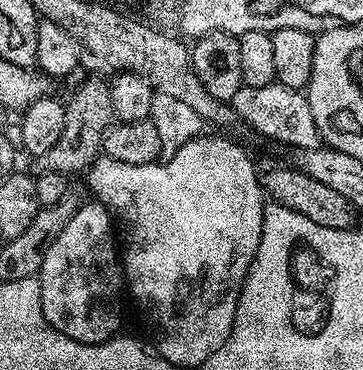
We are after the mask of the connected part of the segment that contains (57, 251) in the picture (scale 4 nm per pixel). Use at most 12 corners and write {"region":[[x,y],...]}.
{"region":[[100,201],[47,247],[41,306],[84,345],[118,332],[123,265]]}

